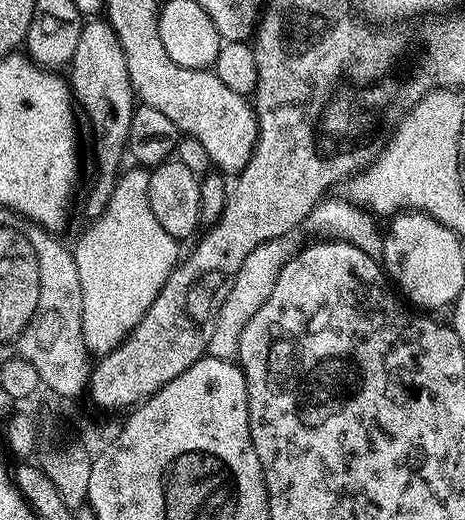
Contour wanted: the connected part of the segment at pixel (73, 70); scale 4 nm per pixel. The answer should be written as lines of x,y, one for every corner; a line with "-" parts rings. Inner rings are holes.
90,19
80,31
80,39
76,43
76,55
72,55
68,66
68,84
77,108
86,116
90,129
94,132
94,161
103,173
102,181
98,181
91,191
90,197
98,207
110,200
114,189
115,174
119,172
118,164
122,161
122,153
127,152
128,131
132,123
132,115
136,108
134,88
128,79
128,63
124,59
124,49
116,39
109,21

